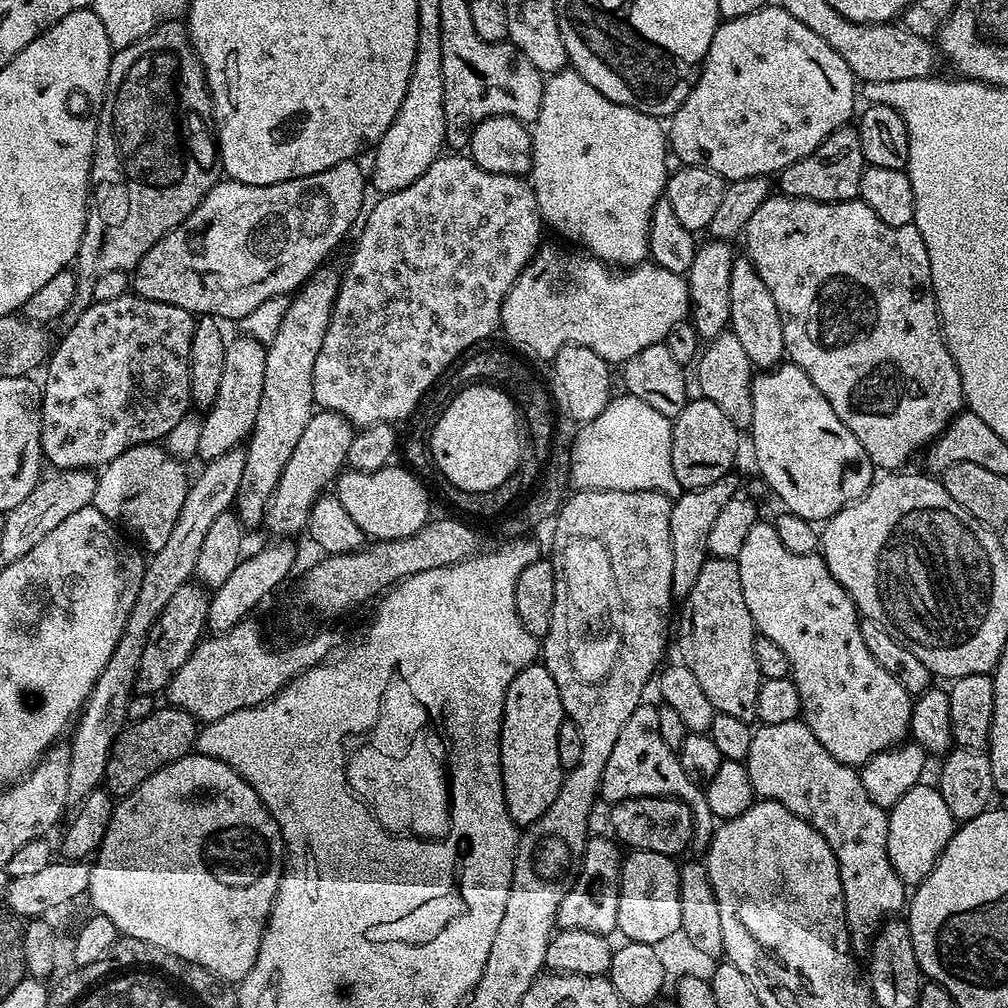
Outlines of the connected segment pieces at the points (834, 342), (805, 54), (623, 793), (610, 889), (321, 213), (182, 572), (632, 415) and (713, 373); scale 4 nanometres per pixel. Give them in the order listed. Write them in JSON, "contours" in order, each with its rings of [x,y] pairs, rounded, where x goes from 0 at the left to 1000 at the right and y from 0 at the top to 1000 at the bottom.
{"contours":[[[[777,192],[763,193],[762,197],[748,208],[748,216],[738,225],[737,233],[742,234],[740,253],[746,263],[752,268],[756,280],[760,280],[760,288],[768,296],[768,304],[772,304],[772,312],[776,315],[776,335],[781,356],[791,361],[815,387],[815,395],[827,403],[827,411],[835,415],[835,419],[855,438],[859,450],[864,454],[866,461],[873,466],[893,466],[909,447],[920,445],[921,441],[934,433],[946,414],[951,413],[957,404],[954,375],[950,371],[950,363],[942,351],[940,341],[937,338],[937,329],[933,326],[933,310],[929,306],[929,293],[925,287],[925,273],[923,272],[923,256],[919,252],[919,240],[915,240],[915,232],[909,227],[908,221],[899,224],[879,224],[863,204],[855,197],[827,198],[801,198],[788,196]]],[[[759,6],[748,10],[748,14],[740,14],[736,18],[727,20],[718,20],[708,30],[708,38],[704,38],[704,50],[700,50],[698,62],[694,64],[694,73],[690,77],[690,84],[685,89],[681,101],[677,101],[677,105],[665,116],[667,127],[665,123],[661,131],[665,151],[670,158],[671,155],[675,158],[676,164],[684,167],[708,169],[708,173],[715,175],[719,181],[739,179],[749,175],[765,176],[767,173],[773,173],[780,165],[800,157],[824,131],[838,126],[844,120],[841,118],[844,117],[845,110],[847,110],[846,115],[850,110],[849,91],[851,95],[851,80],[843,69],[843,65],[839,65],[835,57],[827,50],[823,50],[823,46],[819,46],[819,42],[815,42],[815,38],[812,38],[812,34],[808,34],[808,30],[796,26],[796,22],[792,22],[792,18],[788,18],[788,14],[784,14],[778,8]]],[[[636,696],[629,708],[621,712],[621,720],[617,720],[613,736],[609,736],[605,756],[601,756],[594,793],[603,794],[604,799],[609,799],[615,794],[624,794],[630,790],[668,790],[687,805],[687,813],[690,817],[689,840],[694,840],[694,843],[701,842],[708,824],[704,796],[700,796],[698,782],[689,778],[681,768],[681,764],[677,764],[672,743],[657,736],[657,727],[653,724],[653,701],[650,697],[643,697]]],[[[588,828],[584,832],[575,856],[575,867],[567,876],[562,891],[558,891],[558,899],[554,899],[553,922],[585,923],[601,930],[606,930],[612,924],[617,841],[610,832],[600,829]]],[[[353,159],[335,161],[335,165],[327,165],[327,169],[319,169],[315,173],[308,173],[307,175],[276,181],[268,185],[248,185],[244,181],[236,181],[235,179],[215,178],[211,182],[210,188],[204,192],[204,196],[200,196],[200,200],[196,200],[193,208],[180,222],[173,224],[173,228],[169,228],[160,238],[153,240],[153,244],[149,244],[149,248],[145,248],[143,255],[135,261],[129,274],[130,289],[146,298],[165,300],[169,304],[177,304],[181,308],[191,312],[213,313],[222,319],[225,319],[225,317],[241,318],[242,313],[256,308],[256,304],[260,304],[260,300],[282,296],[293,291],[295,287],[305,282],[313,273],[318,263],[324,259],[321,257],[340,240],[341,233],[349,226],[349,221],[353,217],[354,221],[362,209],[361,183],[363,187],[363,171],[362,168],[360,171],[355,164],[356,162]]],[[[238,442],[205,457],[198,473],[195,476],[193,473],[188,479],[185,498],[181,498],[177,518],[173,518],[173,526],[169,526],[169,535],[165,542],[161,542],[159,548],[150,549],[149,555],[144,559],[141,581],[137,581],[137,593],[133,593],[133,605],[129,605],[129,613],[125,613],[121,633],[117,633],[117,641],[113,641],[109,657],[105,657],[101,669],[97,669],[69,726],[68,799],[78,800],[94,782],[102,779],[109,744],[125,721],[127,697],[131,694],[135,682],[135,662],[141,655],[141,645],[147,636],[147,629],[157,615],[157,609],[161,609],[161,601],[165,601],[165,597],[169,597],[174,587],[181,585],[181,581],[191,574],[196,562],[196,549],[200,546],[200,538],[204,535],[212,514],[233,501],[236,482],[240,478],[240,462],[244,462],[244,454],[242,444]]],[[[618,393],[606,397],[593,411],[593,415],[582,418],[571,430],[571,441],[567,444],[566,479],[575,486],[649,486],[658,488],[664,494],[675,491],[677,485],[673,474],[669,474],[669,462],[665,462],[665,442],[667,441],[667,417],[653,411],[649,403],[641,403],[637,395]]],[[[719,327],[716,331],[712,331],[709,336],[703,338],[697,348],[693,350],[688,368],[690,368],[688,381],[689,384],[690,381],[694,384],[693,392],[699,397],[708,399],[708,403],[712,403],[712,407],[716,407],[716,411],[720,411],[720,415],[724,415],[724,419],[728,419],[730,425],[735,427],[745,426],[746,416],[748,415],[748,395],[746,394],[748,366],[744,359],[744,351],[740,351],[740,347],[734,342],[732,331],[728,331],[725,327]]]]}

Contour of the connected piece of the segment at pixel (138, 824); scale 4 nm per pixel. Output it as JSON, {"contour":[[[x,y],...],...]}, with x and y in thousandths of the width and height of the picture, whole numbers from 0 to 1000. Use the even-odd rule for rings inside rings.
{"contour":[[[188,748],[177,752],[173,756],[169,756],[165,760],[161,760],[153,768],[149,768],[149,772],[145,772],[145,776],[137,779],[128,790],[122,791],[112,801],[111,811],[109,812],[109,819],[105,823],[105,827],[101,831],[97,844],[94,846],[93,854],[90,858],[91,866],[89,867],[89,879],[85,886],[85,893],[92,897],[94,904],[100,909],[109,911],[109,915],[113,915],[113,919],[117,922],[120,929],[128,929],[129,931],[141,931],[141,935],[149,935],[153,938],[157,938],[161,942],[165,942],[169,946],[173,946],[177,950],[181,950],[185,954],[192,954],[196,958],[204,958],[204,962],[208,962],[216,970],[227,974],[237,974],[244,970],[244,966],[248,966],[248,958],[252,958],[252,950],[256,950],[256,938],[260,935],[260,927],[262,920],[266,917],[266,908],[270,902],[270,892],[274,890],[274,884],[278,878],[278,868],[282,865],[282,855],[284,846],[282,843],[282,832],[278,826],[276,815],[272,815],[272,812],[268,808],[268,804],[264,804],[264,800],[260,796],[260,792],[256,792],[256,788],[235,766],[228,760],[224,760],[224,756],[214,756],[212,752],[207,750],[199,750],[197,748]]]}

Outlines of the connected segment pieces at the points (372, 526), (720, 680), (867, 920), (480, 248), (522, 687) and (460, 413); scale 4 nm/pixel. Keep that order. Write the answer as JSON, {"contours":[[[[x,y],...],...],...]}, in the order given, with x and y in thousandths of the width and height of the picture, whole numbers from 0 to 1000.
{"contours":[[[[393,463],[376,464],[370,468],[341,466],[331,477],[331,490],[335,498],[339,498],[343,510],[355,518],[362,533],[373,538],[410,532],[427,515],[425,488],[420,478],[413,473],[415,471],[412,467]]],[[[708,552],[698,559],[688,577],[688,585],[685,585],[677,603],[679,608],[675,611],[674,654],[686,665],[688,673],[692,673],[692,681],[696,681],[700,692],[704,692],[704,700],[708,700],[713,709],[749,715],[752,685],[756,678],[752,653],[748,653],[748,637],[752,628],[750,618],[744,613],[744,605],[740,601],[740,589],[736,589],[734,563],[729,556]]],[[[794,712],[754,718],[746,727],[740,761],[751,791],[776,796],[792,812],[804,815],[827,843],[835,871],[841,928],[850,945],[860,945],[878,914],[899,901],[899,879],[883,857],[879,839],[881,806],[859,788],[852,765],[831,756]]],[[[438,153],[434,157],[427,165],[427,169],[423,169],[423,173],[415,177],[415,181],[403,185],[403,188],[378,193],[377,199],[370,206],[368,203],[364,207],[359,218],[361,227],[353,238],[353,247],[345,258],[345,267],[337,274],[337,287],[333,290],[327,323],[323,327],[323,335],[319,335],[319,347],[315,347],[315,359],[312,359],[310,396],[314,406],[339,411],[354,426],[365,425],[368,421],[392,422],[393,417],[401,417],[404,413],[406,416],[425,386],[438,376],[465,346],[472,343],[467,341],[482,336],[488,328],[496,325],[498,300],[504,295],[504,290],[510,284],[514,272],[518,272],[518,268],[538,242],[538,237],[536,238],[538,219],[534,208],[534,196],[530,192],[527,182],[521,176],[490,173],[486,169],[478,169],[478,165],[474,165],[463,154],[444,154]]],[[[538,657],[522,661],[506,677],[496,717],[496,767],[502,804],[513,819],[538,812],[550,792],[554,792],[562,765],[554,756],[554,720],[561,712],[554,680]]],[[[468,379],[457,384],[448,398],[440,404],[440,409],[427,426],[427,456],[433,459],[433,464],[445,476],[449,484],[458,487],[484,487],[511,470],[515,462],[515,431],[517,422],[514,420],[514,410],[508,396],[496,385],[479,379]]]]}

